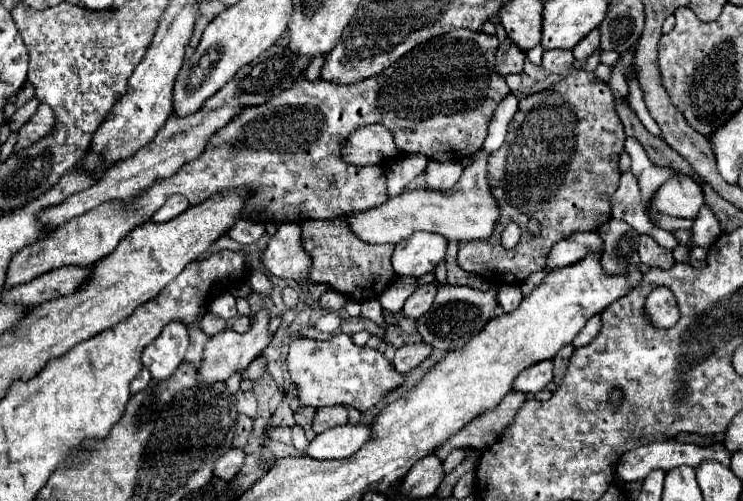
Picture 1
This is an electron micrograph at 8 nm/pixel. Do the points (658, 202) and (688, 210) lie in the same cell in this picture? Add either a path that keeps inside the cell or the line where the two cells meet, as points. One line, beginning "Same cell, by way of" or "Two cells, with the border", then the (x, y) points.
Same cell, by way of (673, 209)

